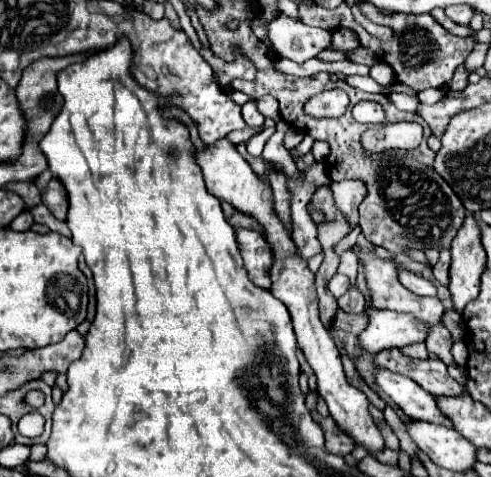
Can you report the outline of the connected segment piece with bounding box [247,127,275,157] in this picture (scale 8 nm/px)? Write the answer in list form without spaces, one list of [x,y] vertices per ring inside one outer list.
[[[275,127],[264,128],[259,133],[255,133],[249,141],[247,141],[247,147],[249,147],[249,153],[253,155],[253,157],[259,157],[261,153],[263,153],[263,149],[265,147],[265,143],[267,143],[267,139],[273,135],[275,132]]]

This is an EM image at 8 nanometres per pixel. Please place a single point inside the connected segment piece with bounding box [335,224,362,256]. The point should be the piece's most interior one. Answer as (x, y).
(349, 241)

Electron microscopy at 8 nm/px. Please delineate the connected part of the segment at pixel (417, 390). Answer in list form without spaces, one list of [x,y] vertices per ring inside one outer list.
[[[375,369],[373,371],[375,383],[381,387],[381,391],[395,403],[399,409],[413,419],[443,423],[451,427],[451,421],[441,415],[437,409],[437,403],[431,393],[425,393],[417,383],[409,381],[409,377],[401,377],[399,373],[393,373],[389,369]]]

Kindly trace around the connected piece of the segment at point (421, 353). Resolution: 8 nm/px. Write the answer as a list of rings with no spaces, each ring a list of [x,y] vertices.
[[[413,343],[413,345],[405,345],[403,349],[401,349],[405,355],[409,355],[409,357],[413,357],[413,359],[427,359],[427,347],[425,347],[425,343]]]

